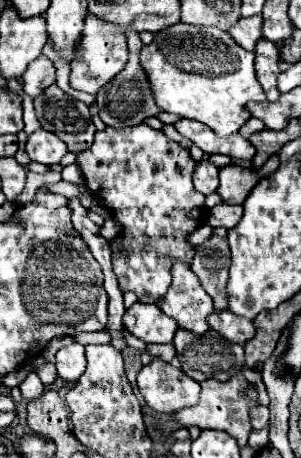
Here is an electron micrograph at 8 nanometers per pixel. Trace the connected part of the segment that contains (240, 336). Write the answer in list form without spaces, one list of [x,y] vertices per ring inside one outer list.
[[[229,309],[221,311],[221,313],[211,313],[207,317],[207,323],[211,329],[215,329],[219,335],[223,335],[225,339],[233,341],[233,343],[245,343],[253,337],[255,333],[255,325],[253,321],[245,321],[245,317],[237,317],[235,313],[229,313]]]

